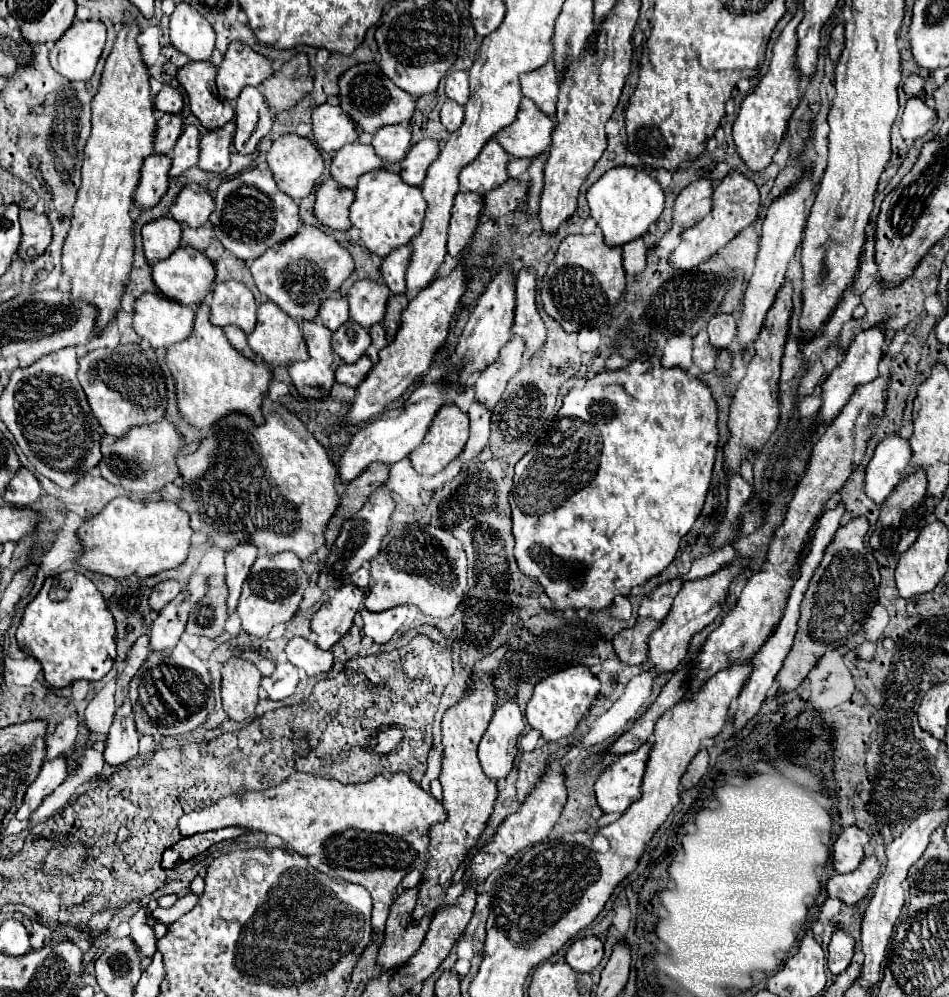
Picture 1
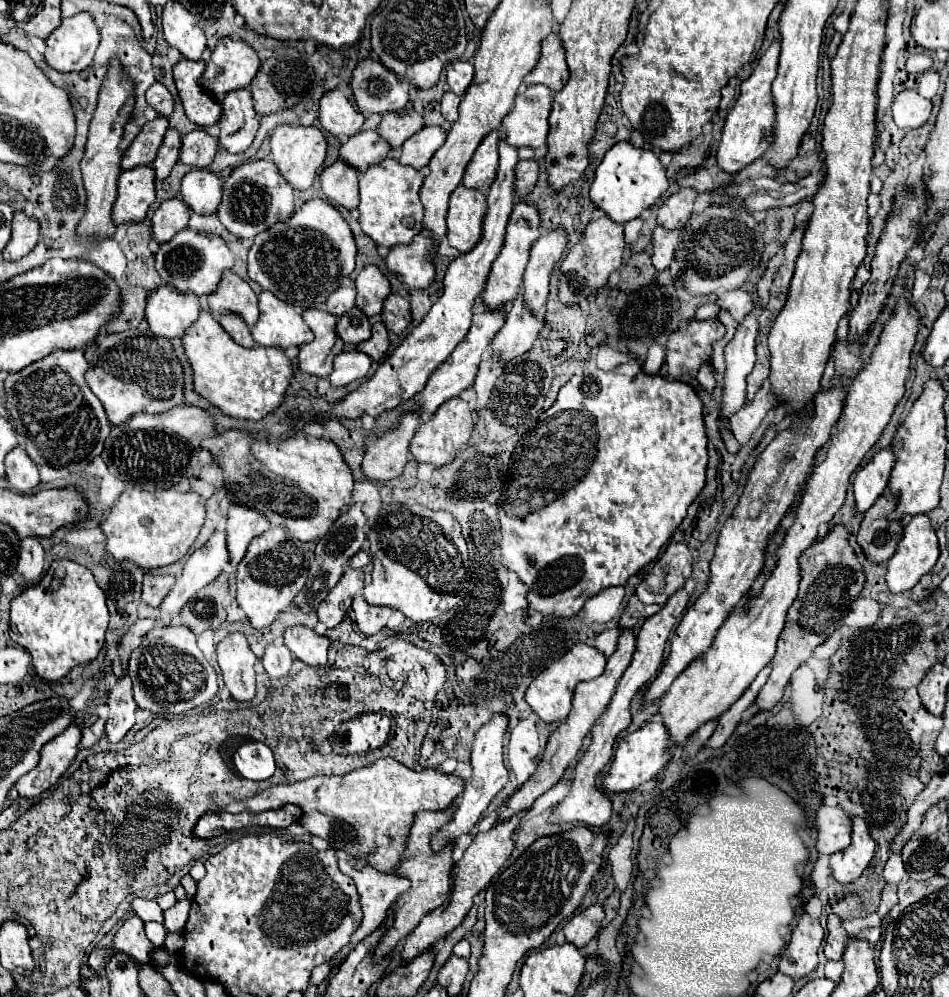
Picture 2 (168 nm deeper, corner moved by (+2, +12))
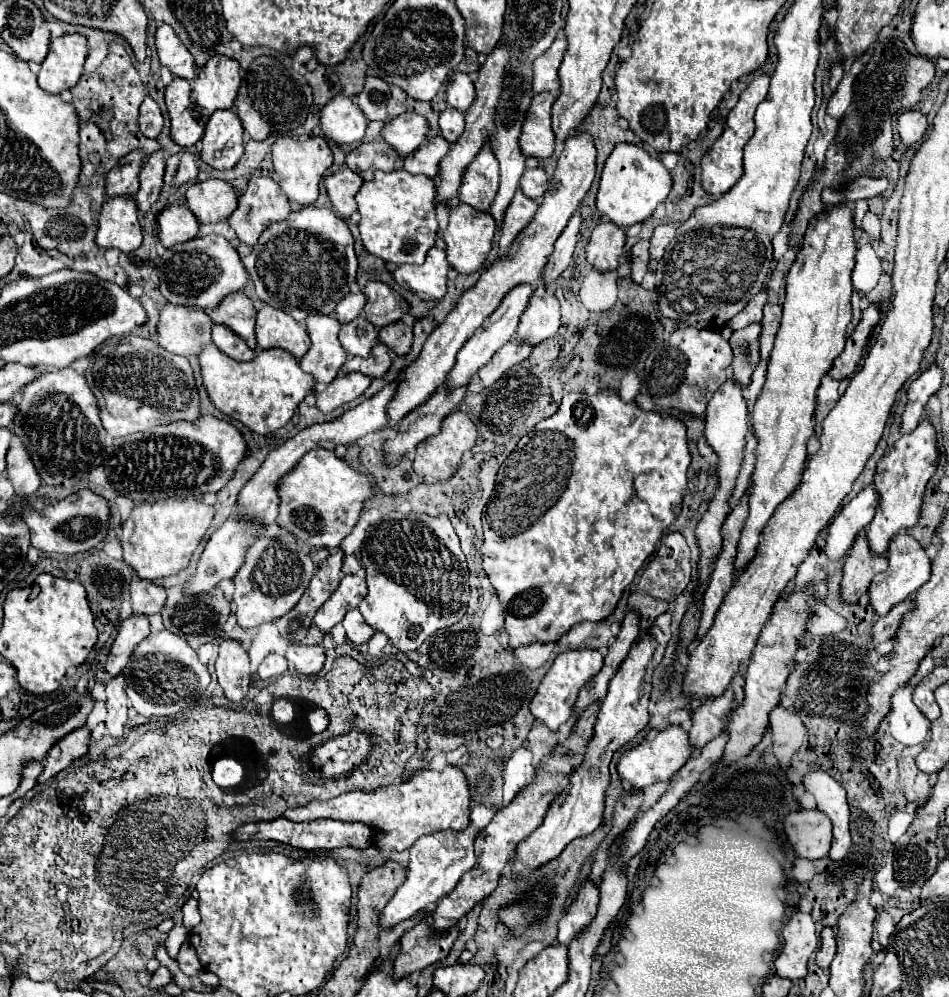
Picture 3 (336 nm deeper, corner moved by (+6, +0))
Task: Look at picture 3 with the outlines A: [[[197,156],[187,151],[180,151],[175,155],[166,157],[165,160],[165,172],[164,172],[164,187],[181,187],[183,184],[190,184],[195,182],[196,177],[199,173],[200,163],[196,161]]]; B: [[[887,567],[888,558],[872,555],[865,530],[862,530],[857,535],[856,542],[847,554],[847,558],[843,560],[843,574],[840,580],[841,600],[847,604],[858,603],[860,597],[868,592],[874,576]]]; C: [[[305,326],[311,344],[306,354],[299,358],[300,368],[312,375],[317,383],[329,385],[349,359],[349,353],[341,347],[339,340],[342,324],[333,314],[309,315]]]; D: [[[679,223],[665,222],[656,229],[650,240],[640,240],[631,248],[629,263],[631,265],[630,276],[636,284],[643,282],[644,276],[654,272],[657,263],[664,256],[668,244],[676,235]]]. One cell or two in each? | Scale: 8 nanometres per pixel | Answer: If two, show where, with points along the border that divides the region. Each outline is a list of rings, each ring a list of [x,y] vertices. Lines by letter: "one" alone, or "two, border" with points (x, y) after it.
A: one
B: one
C: one
D: two, border (649, 240), (649, 262), (647, 265), (649, 271)

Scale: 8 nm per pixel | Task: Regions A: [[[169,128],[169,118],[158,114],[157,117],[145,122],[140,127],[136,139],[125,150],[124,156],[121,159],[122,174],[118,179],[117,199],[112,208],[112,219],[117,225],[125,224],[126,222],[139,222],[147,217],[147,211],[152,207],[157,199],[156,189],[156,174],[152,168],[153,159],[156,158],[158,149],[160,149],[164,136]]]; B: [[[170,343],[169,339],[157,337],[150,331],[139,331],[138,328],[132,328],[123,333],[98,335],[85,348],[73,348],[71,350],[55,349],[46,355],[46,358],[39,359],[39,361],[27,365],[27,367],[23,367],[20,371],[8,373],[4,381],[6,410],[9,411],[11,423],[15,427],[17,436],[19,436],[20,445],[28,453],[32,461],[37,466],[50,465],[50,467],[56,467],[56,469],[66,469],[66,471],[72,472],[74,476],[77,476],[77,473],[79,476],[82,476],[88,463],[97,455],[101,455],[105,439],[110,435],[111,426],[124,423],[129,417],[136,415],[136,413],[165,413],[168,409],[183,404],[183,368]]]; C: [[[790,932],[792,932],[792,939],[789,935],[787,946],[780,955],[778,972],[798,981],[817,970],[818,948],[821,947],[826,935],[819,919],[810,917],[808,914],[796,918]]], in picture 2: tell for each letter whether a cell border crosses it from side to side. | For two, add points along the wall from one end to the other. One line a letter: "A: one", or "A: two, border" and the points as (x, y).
A: two, border (150, 164), (142, 163), (123, 170)
B: two, border (84, 348), (89, 365), (84, 380), (101, 402), (111, 425)
C: one

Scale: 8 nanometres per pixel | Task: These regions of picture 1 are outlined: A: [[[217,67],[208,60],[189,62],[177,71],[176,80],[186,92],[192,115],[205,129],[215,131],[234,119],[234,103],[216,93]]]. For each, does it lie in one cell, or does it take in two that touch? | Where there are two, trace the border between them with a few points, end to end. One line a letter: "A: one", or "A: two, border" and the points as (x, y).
A: one

